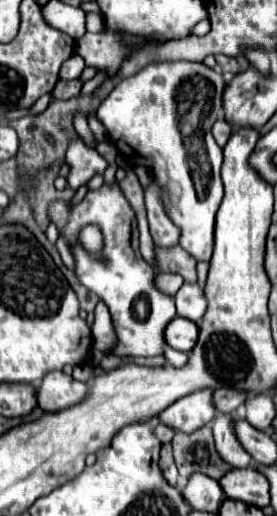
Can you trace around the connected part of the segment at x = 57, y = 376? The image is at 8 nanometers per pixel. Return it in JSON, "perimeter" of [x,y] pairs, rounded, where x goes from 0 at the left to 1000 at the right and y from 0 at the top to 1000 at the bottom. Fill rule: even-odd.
{"perimeter":[[[188,719],[181,727],[159,727],[152,742],[130,750],[130,769],[137,789],[159,797],[217,797],[310,769],[310,742],[260,734],[231,719]]]}

